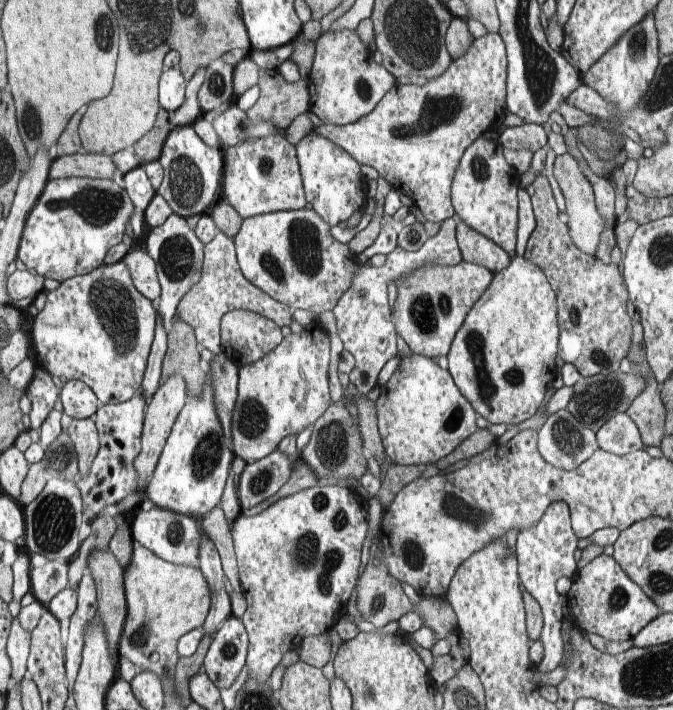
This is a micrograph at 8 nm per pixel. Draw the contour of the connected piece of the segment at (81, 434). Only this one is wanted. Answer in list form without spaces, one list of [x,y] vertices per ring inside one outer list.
[[[91,418],[72,419],[66,432],[68,432],[68,436],[74,444],[79,476],[84,478],[84,476],[90,474],[92,462],[94,462],[100,448],[100,438],[96,424]]]

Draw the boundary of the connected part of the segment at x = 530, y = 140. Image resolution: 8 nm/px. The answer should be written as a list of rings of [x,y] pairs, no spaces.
[[[524,123],[518,127],[508,127],[497,140],[510,150],[530,150],[536,152],[547,144],[547,135],[542,126],[536,123]]]

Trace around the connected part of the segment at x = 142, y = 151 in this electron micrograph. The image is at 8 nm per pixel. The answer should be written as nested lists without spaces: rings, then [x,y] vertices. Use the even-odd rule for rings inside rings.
[[[160,110],[152,130],[133,146],[134,154],[140,160],[140,166],[158,160],[164,141],[171,131],[170,119],[171,114],[167,110]]]

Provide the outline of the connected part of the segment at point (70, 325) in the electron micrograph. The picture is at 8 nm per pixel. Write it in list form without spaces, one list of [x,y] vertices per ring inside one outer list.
[[[122,259],[116,264],[102,264],[85,275],[76,275],[59,283],[56,290],[47,291],[44,309],[32,322],[32,342],[36,348],[38,362],[52,376],[64,381],[80,380],[88,384],[99,399],[100,405],[130,401],[142,388],[146,358],[154,338],[156,308],[135,287],[127,262]]]

